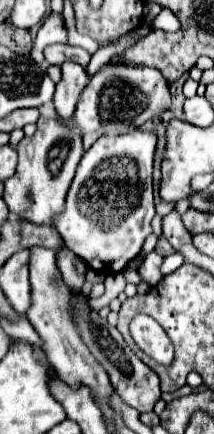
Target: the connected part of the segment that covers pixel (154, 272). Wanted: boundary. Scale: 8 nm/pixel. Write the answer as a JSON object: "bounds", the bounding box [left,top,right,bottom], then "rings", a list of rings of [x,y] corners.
{"bounds":[138,252,164,286],"rings":[[[150,252],[150,254],[146,256],[146,260],[144,260],[144,264],[138,268],[138,272],[142,274],[142,280],[144,280],[148,286],[156,286],[156,284],[164,278],[164,274],[160,272],[162,260],[164,260],[164,258],[162,258],[160,254]]]}

